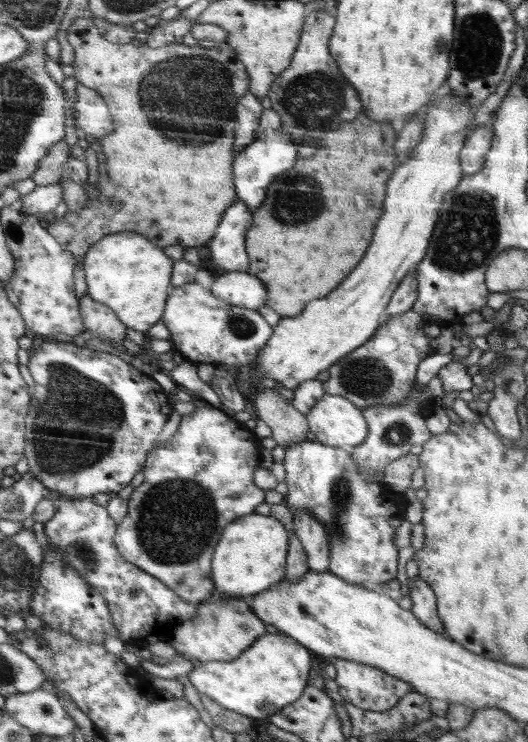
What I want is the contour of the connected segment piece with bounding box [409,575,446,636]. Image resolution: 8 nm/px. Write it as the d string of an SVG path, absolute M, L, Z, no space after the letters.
M419 575L409 580L409 586L410 599L412 600L411 612L418 618L421 624L428 626L436 633L446 636L443 623L437 616L436 594L432 588Z

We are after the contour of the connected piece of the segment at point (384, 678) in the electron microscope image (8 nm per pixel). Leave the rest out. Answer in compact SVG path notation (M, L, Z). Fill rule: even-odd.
M332 659L331 661L336 668L335 681L339 684L340 696L345 702L359 709L384 712L396 706L410 691L414 691L409 681L400 680L398 677L394 678L388 673L382 672L382 669L346 659Z

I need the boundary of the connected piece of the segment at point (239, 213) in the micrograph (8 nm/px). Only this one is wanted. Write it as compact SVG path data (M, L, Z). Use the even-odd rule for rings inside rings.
M242 201L233 205L226 212L226 220L222 220L222 228L217 228L217 234L210 240L210 251L218 268L226 272L247 272L249 256L245 240L253 224L253 213Z

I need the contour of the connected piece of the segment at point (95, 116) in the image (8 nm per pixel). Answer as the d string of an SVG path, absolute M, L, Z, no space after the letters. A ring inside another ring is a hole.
M82 83L77 87L76 123L98 141L108 138L116 130L106 99L96 89Z

